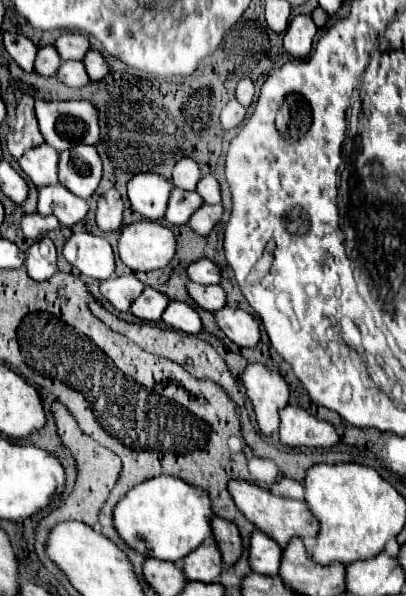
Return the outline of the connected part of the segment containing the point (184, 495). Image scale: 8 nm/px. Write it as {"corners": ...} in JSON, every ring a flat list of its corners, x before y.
{"corners":[[158,475,136,485,114,509,114,527,120,537,136,551,164,559,182,561,212,533,212,497,206,489,190,485,172,475]]}

